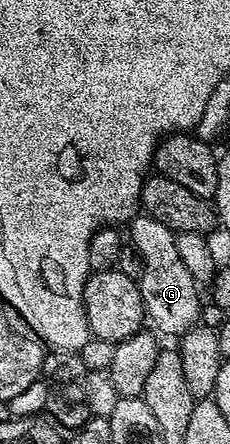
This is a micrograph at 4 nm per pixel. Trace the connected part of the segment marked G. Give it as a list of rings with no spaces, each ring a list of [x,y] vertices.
[[[143,214],[133,216],[127,228],[132,235],[131,247],[135,248],[142,258],[142,274],[138,283],[145,317],[150,324],[153,324],[151,327],[157,333],[165,332],[168,336],[179,338],[185,332],[197,327],[201,289],[194,282],[194,278],[190,278],[190,270],[186,270],[186,265],[182,263],[182,258],[178,255],[177,233],[162,226],[162,222],[158,222],[152,216]]]

